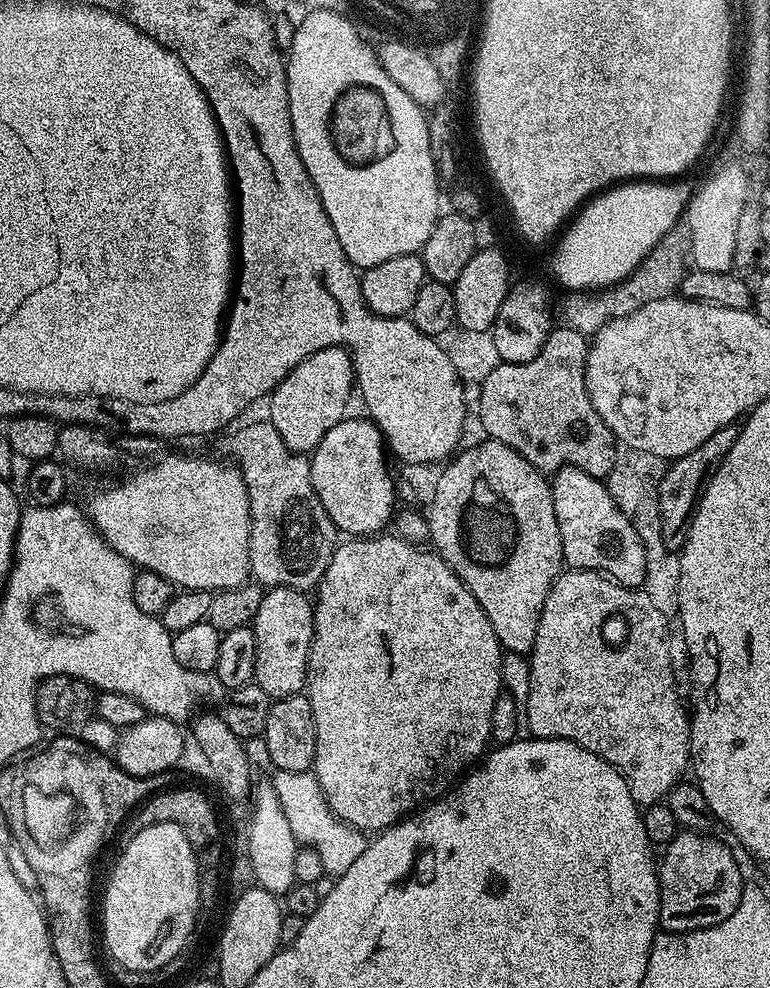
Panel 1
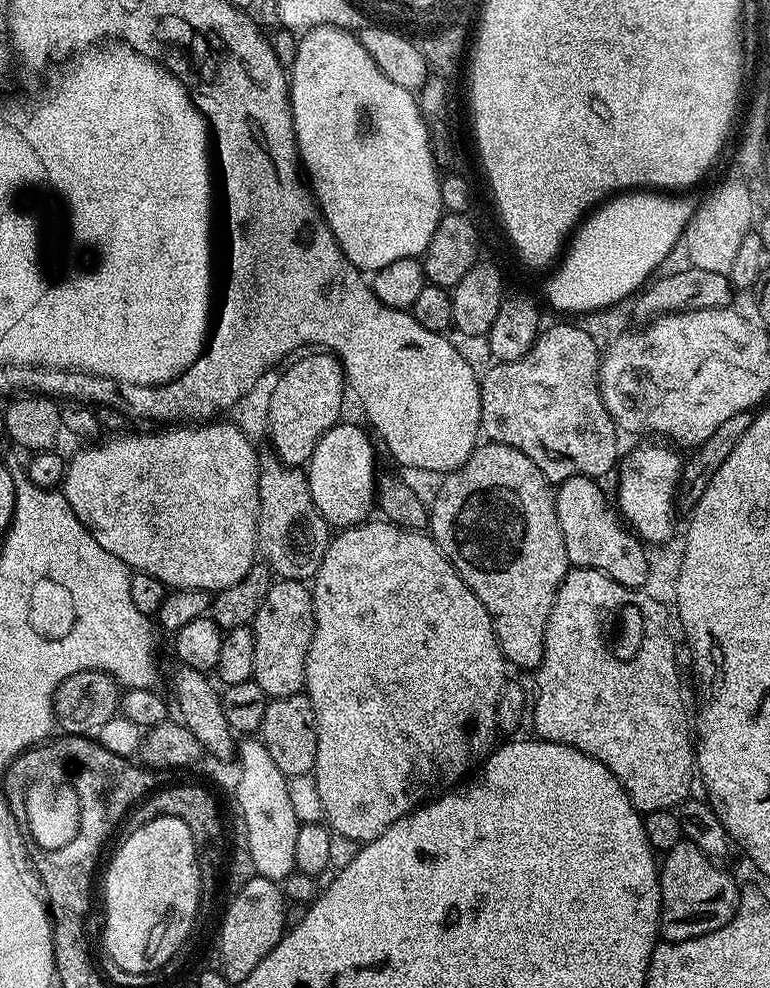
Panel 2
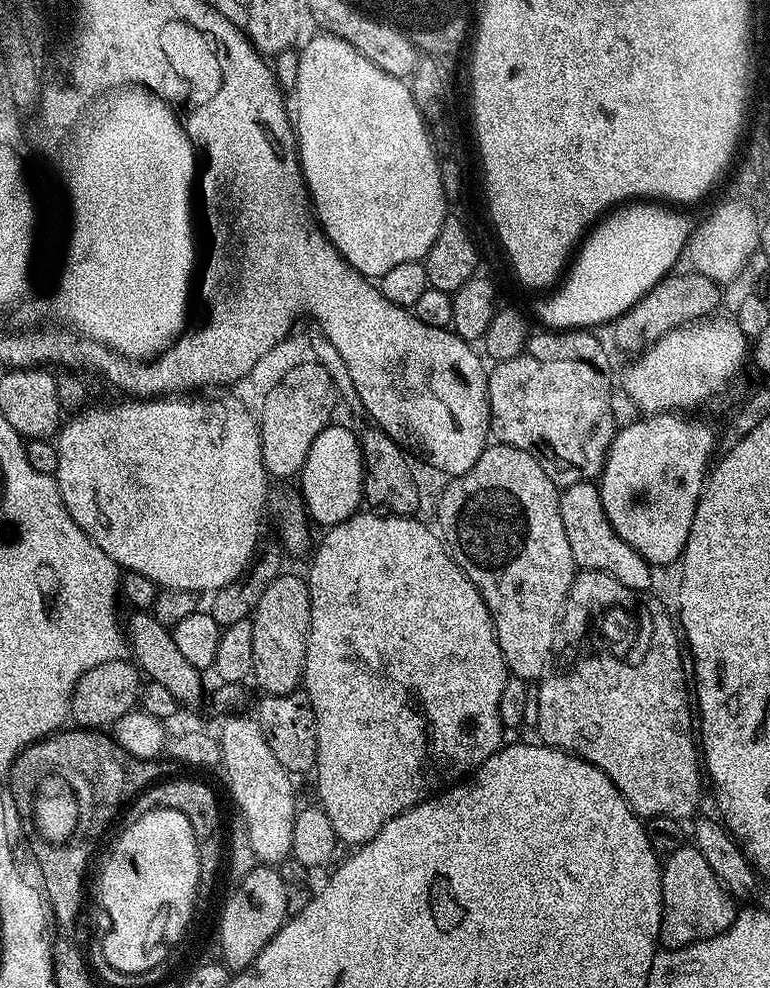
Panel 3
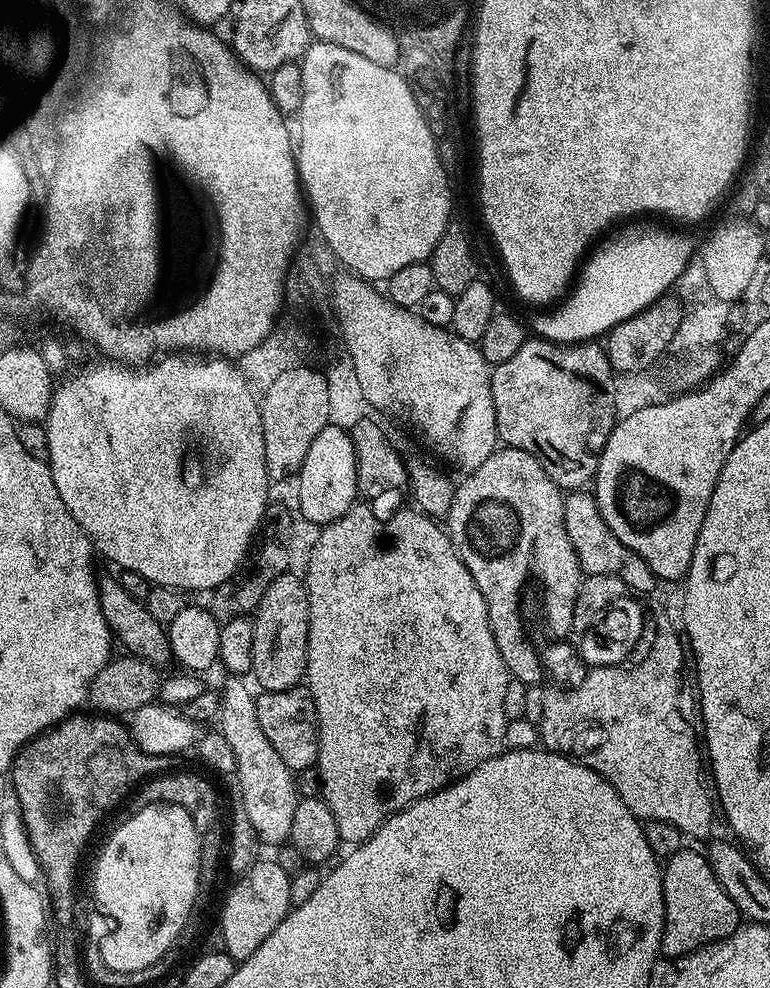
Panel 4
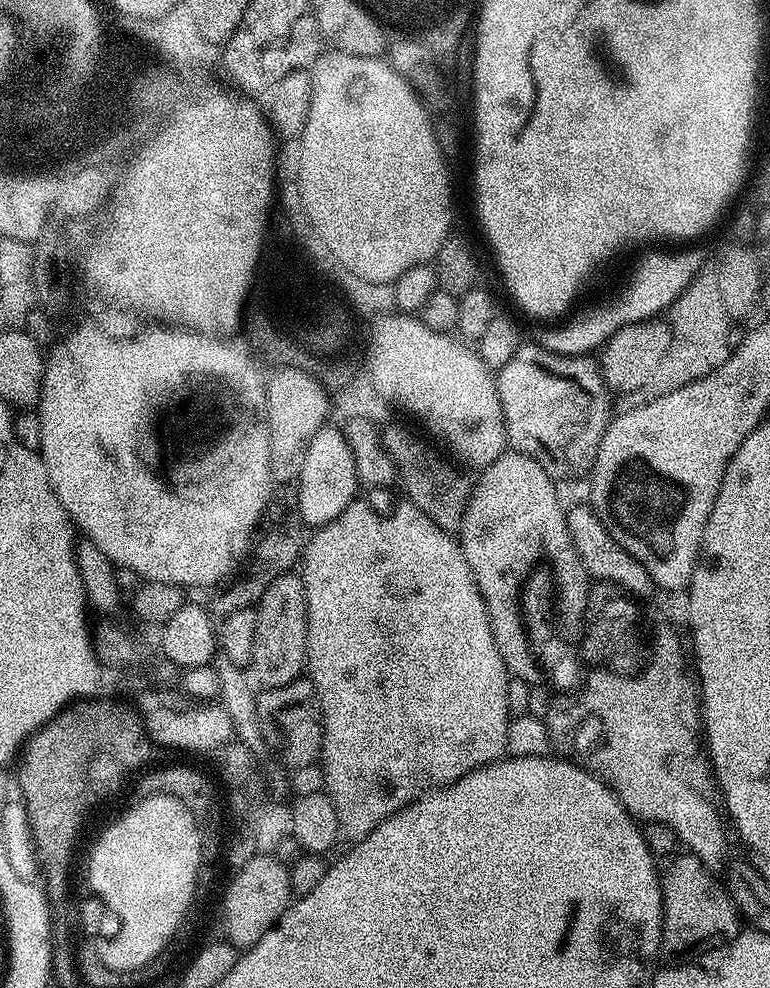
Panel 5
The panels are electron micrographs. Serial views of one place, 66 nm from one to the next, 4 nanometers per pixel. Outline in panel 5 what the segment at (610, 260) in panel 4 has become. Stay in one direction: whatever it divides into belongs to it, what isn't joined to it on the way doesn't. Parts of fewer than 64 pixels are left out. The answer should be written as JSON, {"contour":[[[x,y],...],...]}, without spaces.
{"contour":[[[696,246],[681,247],[684,248],[681,252],[645,251],[648,253],[633,266],[632,273],[628,276],[628,281],[617,290],[616,297],[614,297],[613,300],[604,300],[601,304],[592,304],[589,308],[582,309],[577,316],[569,315],[567,317],[567,320],[569,320],[566,324],[560,324],[564,322],[558,322],[540,326],[535,336],[532,336],[533,341],[539,345],[540,348],[550,350],[551,353],[562,354],[563,356],[586,356],[603,349],[604,343],[608,341],[615,332],[622,330],[622,326],[630,326],[634,322],[651,320],[659,317],[661,314],[667,313],[674,301],[690,286],[691,280],[699,274],[706,263],[706,256],[704,257],[698,249],[692,247]]]}

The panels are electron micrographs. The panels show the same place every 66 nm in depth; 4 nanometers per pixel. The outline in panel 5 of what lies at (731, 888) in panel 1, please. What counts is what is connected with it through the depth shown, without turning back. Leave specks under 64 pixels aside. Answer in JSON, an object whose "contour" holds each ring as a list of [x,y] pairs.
{"contour":[[[677,855],[671,861],[673,864],[669,866],[668,873],[666,871],[663,873],[660,885],[662,898],[664,899],[664,921],[660,931],[660,956],[664,958],[666,956],[680,958],[683,957],[680,956],[683,952],[692,952],[695,948],[700,948],[699,950],[717,948],[720,944],[727,944],[728,941],[739,936],[742,931],[742,917],[737,912],[736,904],[732,901],[732,897],[728,895],[727,887],[721,881],[720,884],[716,881],[719,879],[697,856],[684,855]]]}

